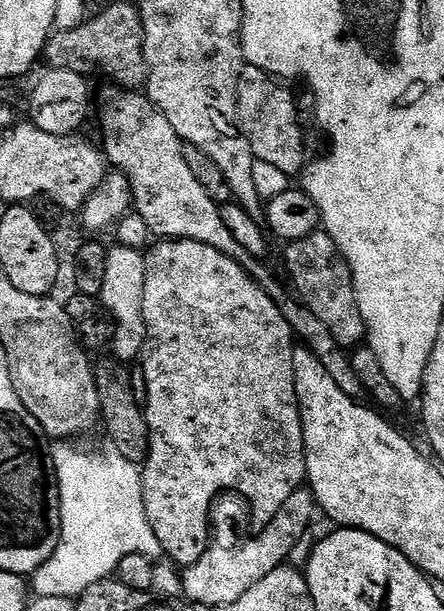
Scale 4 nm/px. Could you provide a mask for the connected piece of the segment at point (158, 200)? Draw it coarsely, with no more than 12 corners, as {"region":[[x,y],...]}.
{"region":[[112,88],[103,153],[160,240],[233,258],[346,396],[365,391],[349,351],[230,236],[147,93]]}

